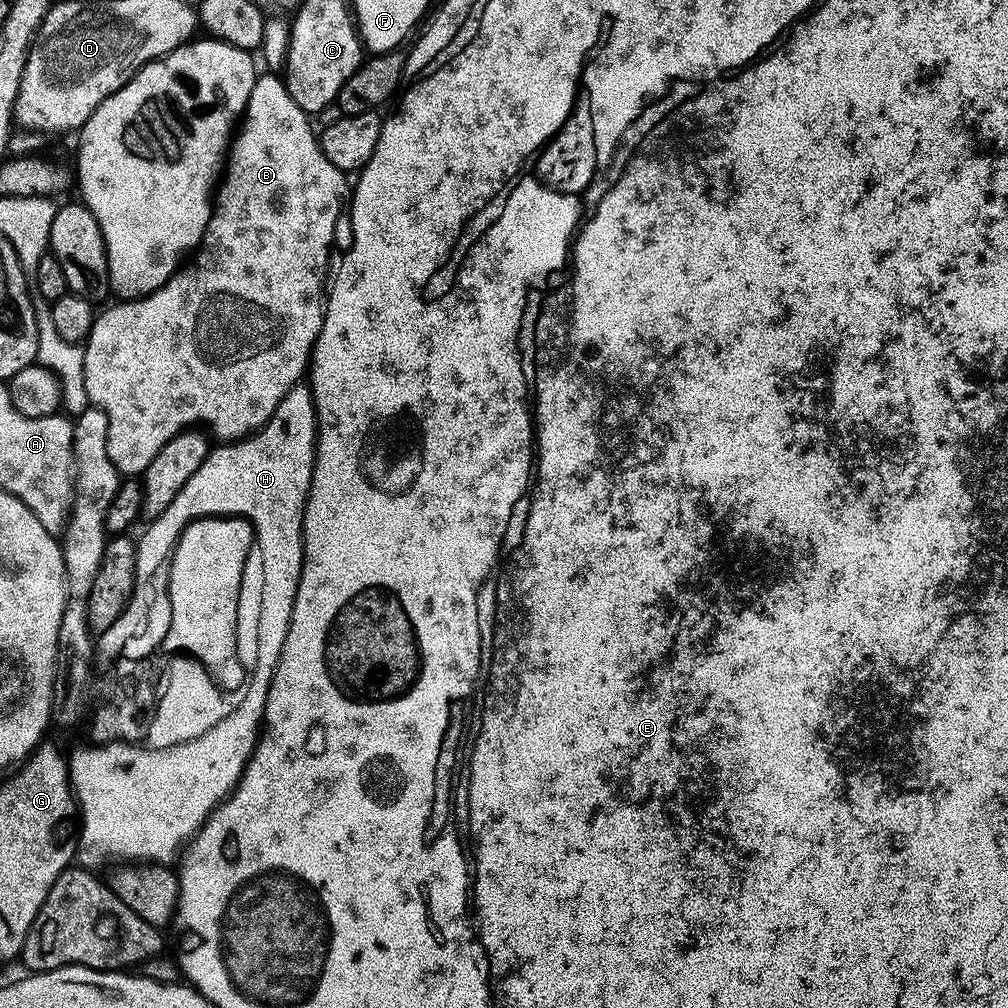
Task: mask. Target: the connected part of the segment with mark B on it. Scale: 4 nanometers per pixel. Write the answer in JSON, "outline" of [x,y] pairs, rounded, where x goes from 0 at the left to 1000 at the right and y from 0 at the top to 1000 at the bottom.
{"outline":[[[258,73],[255,74],[252,81],[252,89],[248,89],[248,97],[246,104],[242,106],[242,114],[236,123],[236,130],[233,132],[232,138],[228,144],[228,150],[224,156],[224,166],[220,171],[220,178],[217,180],[216,186],[212,190],[212,201],[210,204],[210,214],[206,217],[206,223],[202,229],[202,235],[198,237],[196,245],[193,247],[190,259],[187,263],[176,265],[171,271],[171,276],[166,278],[159,286],[154,286],[152,290],[148,290],[134,296],[123,296],[112,306],[107,306],[103,311],[96,313],[91,319],[91,326],[88,327],[85,334],[85,340],[82,342],[81,359],[83,359],[83,389],[88,393],[90,400],[94,404],[100,405],[107,416],[107,434],[105,435],[105,450],[108,452],[108,457],[116,464],[117,468],[122,470],[127,464],[136,464],[140,470],[143,470],[149,458],[153,458],[153,454],[161,446],[161,442],[165,442],[174,433],[180,429],[189,426],[191,423],[202,423],[198,421],[207,421],[210,424],[209,432],[211,434],[219,433],[218,437],[222,438],[233,438],[239,435],[245,434],[247,431],[253,430],[255,427],[262,424],[266,420],[266,416],[272,411],[272,407],[278,401],[278,396],[286,390],[288,386],[295,380],[294,377],[298,372],[303,372],[304,366],[308,361],[310,352],[310,343],[313,340],[317,325],[321,322],[321,308],[323,305],[323,278],[321,282],[321,273],[325,270],[325,249],[329,246],[329,237],[333,234],[333,221],[337,218],[337,193],[341,190],[342,172],[335,169],[335,165],[331,165],[331,161],[327,161],[323,157],[323,153],[319,153],[317,141],[314,132],[310,132],[310,123],[307,112],[301,111],[296,105],[296,101],[292,101],[292,97],[288,97],[286,86],[282,84],[281,78],[274,73]]]}

